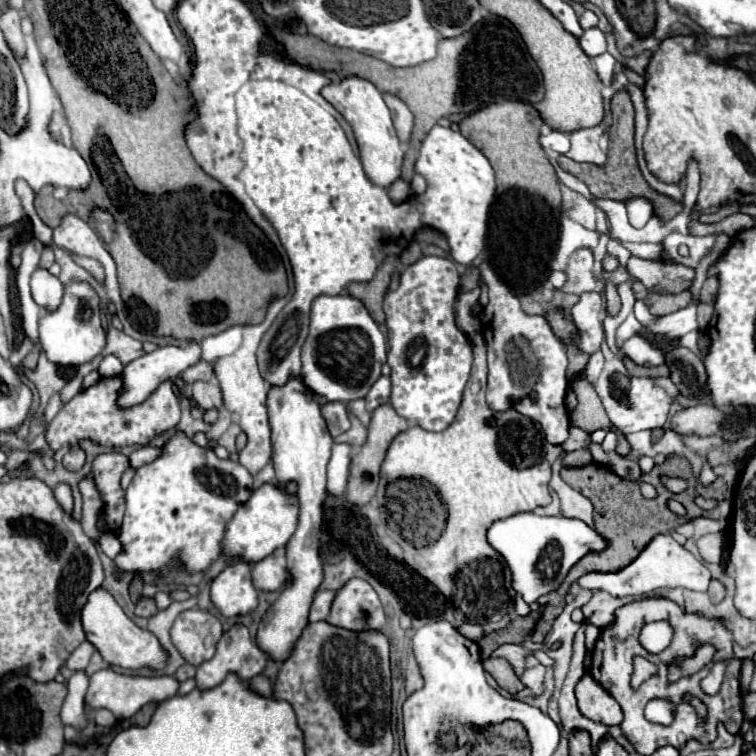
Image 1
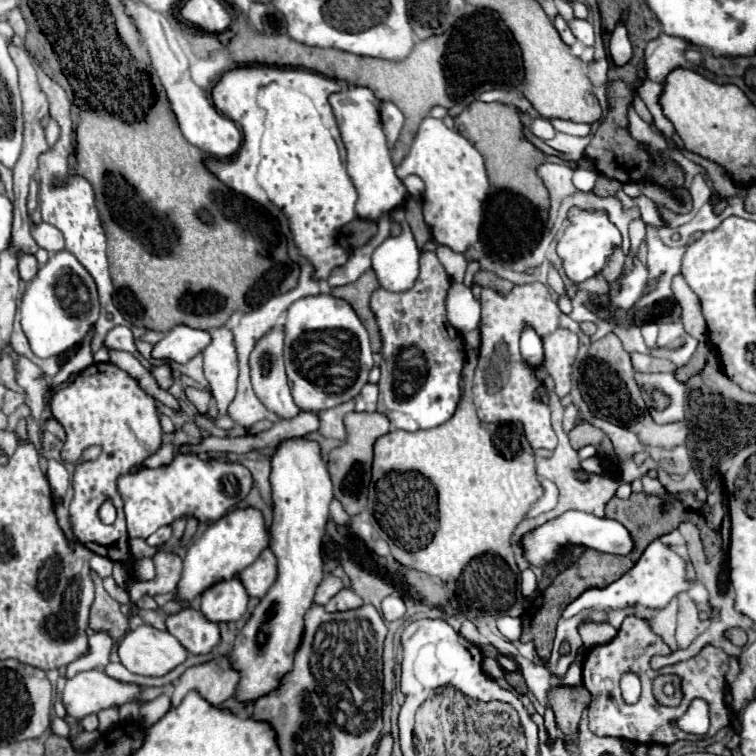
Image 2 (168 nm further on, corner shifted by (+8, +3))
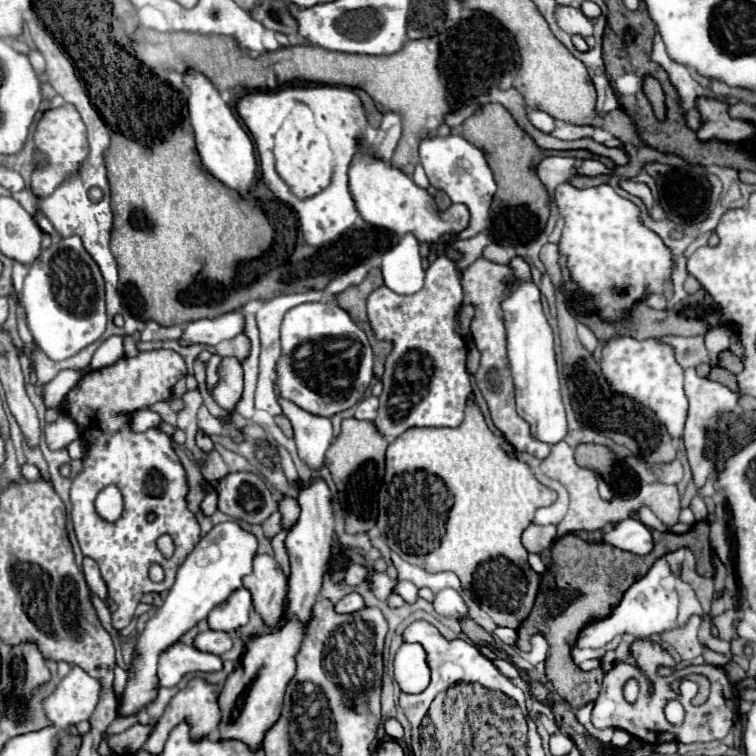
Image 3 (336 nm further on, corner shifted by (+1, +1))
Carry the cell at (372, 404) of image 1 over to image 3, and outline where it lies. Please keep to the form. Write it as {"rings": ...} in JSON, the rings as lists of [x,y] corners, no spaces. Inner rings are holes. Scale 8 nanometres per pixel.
{"rings":[[[375,396],[363,398],[357,404],[357,408],[355,408],[355,418],[357,420],[369,420],[369,422],[373,422],[375,416],[377,416],[377,406],[379,406],[379,400]]]}

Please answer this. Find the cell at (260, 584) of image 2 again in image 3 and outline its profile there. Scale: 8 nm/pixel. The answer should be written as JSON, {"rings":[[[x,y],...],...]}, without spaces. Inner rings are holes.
{"rings":[[[273,556],[253,558],[253,570],[243,578],[243,586],[253,596],[253,608],[267,626],[277,626],[287,598],[287,578]]]}

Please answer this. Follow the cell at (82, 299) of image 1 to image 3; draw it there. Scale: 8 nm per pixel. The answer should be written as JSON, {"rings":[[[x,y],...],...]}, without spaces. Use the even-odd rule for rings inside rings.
{"rings":[[[55,236],[53,244],[41,250],[25,276],[21,302],[27,312],[35,344],[51,358],[65,360],[101,338],[107,324],[103,276],[95,260],[83,250],[79,236]]]}

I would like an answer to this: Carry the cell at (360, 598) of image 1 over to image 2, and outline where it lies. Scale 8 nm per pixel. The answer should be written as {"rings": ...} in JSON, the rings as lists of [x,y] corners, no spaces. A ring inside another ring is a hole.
{"rings":[[[342,588],[324,608],[328,612],[344,612],[344,610],[354,610],[360,608],[364,604],[364,600],[350,588]]]}

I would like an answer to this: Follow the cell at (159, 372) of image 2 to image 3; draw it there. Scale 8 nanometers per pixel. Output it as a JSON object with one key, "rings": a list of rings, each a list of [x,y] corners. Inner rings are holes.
{"rings":[[[161,348],[161,350],[139,352],[137,356],[123,356],[121,360],[117,360],[111,366],[89,372],[67,394],[67,400],[65,400],[65,412],[81,426],[81,436],[87,436],[85,440],[89,440],[89,444],[91,444],[89,452],[83,456],[83,470],[73,478],[73,484],[71,484],[73,526],[75,526],[75,534],[77,534],[77,540],[79,540],[79,546],[81,546],[83,554],[97,562],[97,566],[101,570],[101,578],[107,584],[107,594],[117,604],[117,610],[113,612],[113,626],[117,630],[123,630],[131,622],[133,612],[135,612],[143,594],[147,594],[147,592],[165,592],[173,586],[177,568],[183,564],[187,554],[201,540],[199,522],[197,522],[195,514],[187,508],[187,492],[189,492],[187,474],[185,474],[185,468],[183,468],[183,464],[179,462],[179,458],[173,450],[171,438],[157,428],[151,428],[151,430],[145,430],[145,432],[139,432],[139,434],[129,430],[129,414],[137,408],[147,408],[147,406],[151,406],[159,400],[165,400],[171,392],[173,382],[177,382],[185,372],[187,372],[185,362],[175,350],[163,350]],[[109,484],[117,484],[121,488],[123,498],[125,498],[123,516],[117,522],[105,522],[93,508],[97,494]],[[147,514],[155,514],[155,518],[147,520]],[[161,534],[169,534],[175,542],[175,554],[169,560],[163,558],[163,554],[155,546],[155,540]],[[151,564],[161,564],[161,568],[165,572],[163,582],[155,584],[147,578],[147,572],[149,572]]]}

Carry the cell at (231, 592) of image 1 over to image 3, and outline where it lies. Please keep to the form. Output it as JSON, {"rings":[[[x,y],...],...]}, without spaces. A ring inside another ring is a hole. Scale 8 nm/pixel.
{"rings":[[[237,588],[223,604],[219,604],[207,618],[211,630],[233,632],[247,624],[251,604],[251,592],[247,588]]]}

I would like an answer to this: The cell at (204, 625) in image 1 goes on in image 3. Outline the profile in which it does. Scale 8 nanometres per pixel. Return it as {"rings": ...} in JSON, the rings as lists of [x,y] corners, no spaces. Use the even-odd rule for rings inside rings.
{"rings":[[[207,630],[207,632],[201,632],[197,638],[195,638],[195,648],[201,650],[201,652],[211,652],[211,654],[223,654],[227,652],[229,648],[233,646],[231,638],[227,632],[215,632],[215,630]]]}

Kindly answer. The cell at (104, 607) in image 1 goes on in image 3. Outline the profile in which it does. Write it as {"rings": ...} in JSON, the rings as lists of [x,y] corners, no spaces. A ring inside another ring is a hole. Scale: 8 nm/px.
{"rings":[[[181,642],[173,644],[161,654],[159,662],[159,682],[161,686],[175,686],[185,674],[191,672],[219,672],[223,670],[223,660],[215,654],[201,652],[195,646],[185,646]]]}

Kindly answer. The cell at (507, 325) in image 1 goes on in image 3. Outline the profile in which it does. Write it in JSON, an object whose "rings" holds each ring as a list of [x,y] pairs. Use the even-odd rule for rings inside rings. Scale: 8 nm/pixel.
{"rings":[[[477,258],[469,268],[465,268],[465,272],[461,272],[461,286],[463,286],[463,304],[471,304],[475,308],[473,320],[471,320],[471,336],[473,342],[477,346],[477,350],[481,352],[481,364],[479,370],[475,374],[475,382],[477,388],[481,390],[491,418],[495,422],[495,426],[505,434],[505,438],[515,446],[515,450],[519,452],[529,452],[535,458],[545,458],[551,452],[549,444],[543,444],[539,440],[533,438],[529,424],[525,420],[521,420],[515,412],[515,400],[513,400],[513,380],[509,374],[509,364],[507,364],[507,350],[505,350],[505,326],[501,320],[501,300],[507,294],[505,284],[511,278],[511,270],[503,264],[495,264],[491,260],[485,258]]]}

